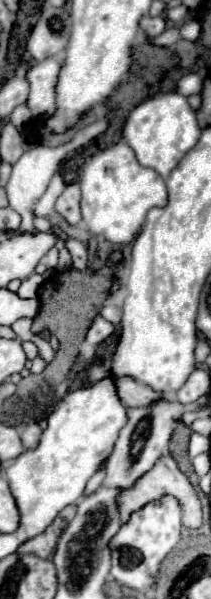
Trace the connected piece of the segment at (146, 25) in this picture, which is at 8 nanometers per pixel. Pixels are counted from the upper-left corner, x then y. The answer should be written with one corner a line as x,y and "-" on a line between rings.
143,17
141,19
141,31
149,39
161,35
165,31
165,27
167,27
167,23
163,17

